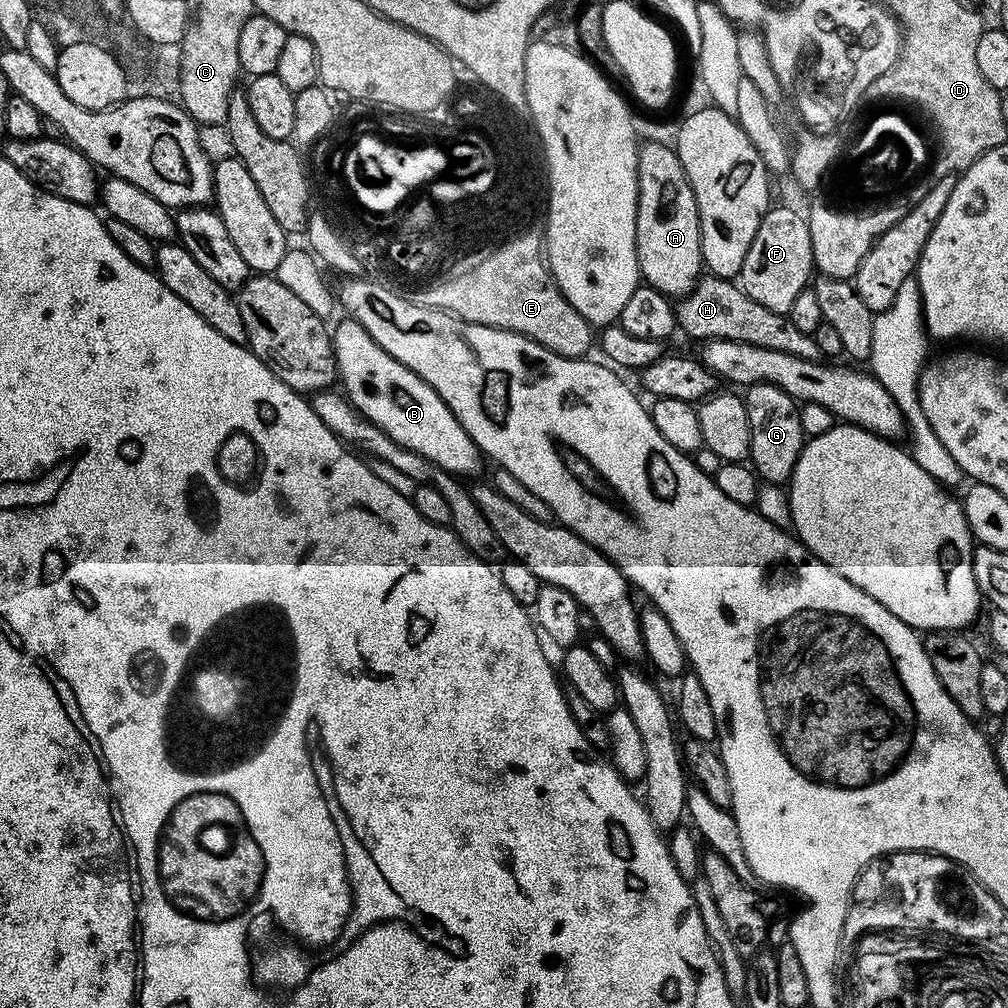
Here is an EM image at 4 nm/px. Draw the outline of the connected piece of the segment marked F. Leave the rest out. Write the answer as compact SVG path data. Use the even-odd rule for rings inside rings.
M769 207L758 226L758 234L754 234L754 242L750 242L750 250L746 250L746 262L742 262L738 277L740 287L746 295L754 298L754 302L762 302L762 306L769 310L786 314L790 306L794 306L794 298L809 287L812 274L814 276L807 219L794 214L794 210Z

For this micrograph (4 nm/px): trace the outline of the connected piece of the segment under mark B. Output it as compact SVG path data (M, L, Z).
M344 318L344 321L334 328L332 349L336 355L338 380L341 385L344 383L343 391L347 399L351 400L354 407L370 422L390 434L394 442L406 446L406 450L414 450L414 454L422 454L422 458L430 458L432 464L437 464L441 470L451 472L457 478L472 476L479 470L480 460L482 461L480 447L472 441L470 434L466 434L466 430L460 425L458 418L454 418L446 402L442 402L442 398L425 380L418 378L418 374L402 366L402 362L398 362L390 354L386 354L386 350L382 350L382 346L378 346L378 342L370 338L368 331L355 318Z

